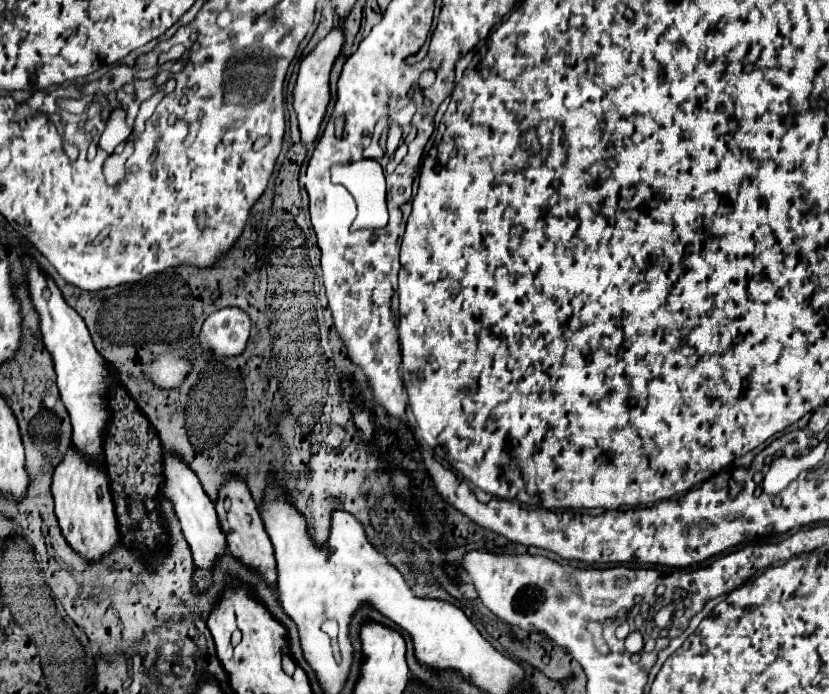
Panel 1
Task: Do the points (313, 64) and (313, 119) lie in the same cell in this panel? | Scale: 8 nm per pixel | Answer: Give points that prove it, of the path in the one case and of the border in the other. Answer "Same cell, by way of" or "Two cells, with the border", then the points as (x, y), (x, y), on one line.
Same cell, by way of (314, 90)

